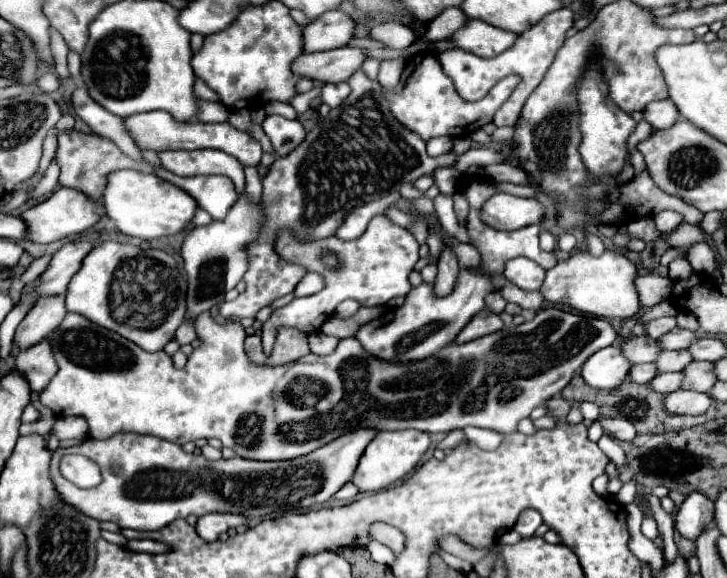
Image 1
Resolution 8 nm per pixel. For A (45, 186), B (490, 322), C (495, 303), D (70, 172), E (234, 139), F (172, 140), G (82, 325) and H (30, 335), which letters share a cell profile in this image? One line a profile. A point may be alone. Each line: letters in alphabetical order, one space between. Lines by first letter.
A
B
C
D
E F
G
H

